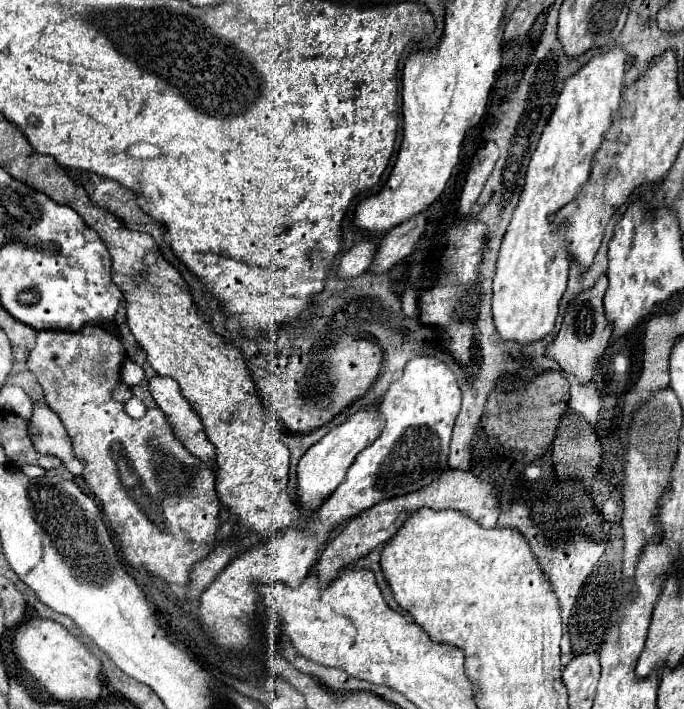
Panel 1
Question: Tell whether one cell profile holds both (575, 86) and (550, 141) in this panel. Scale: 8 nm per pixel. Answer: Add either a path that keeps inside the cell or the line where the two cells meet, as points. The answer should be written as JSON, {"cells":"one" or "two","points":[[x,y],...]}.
{"cells":"one","points":[[568,91],[573,121],[559,134]]}

